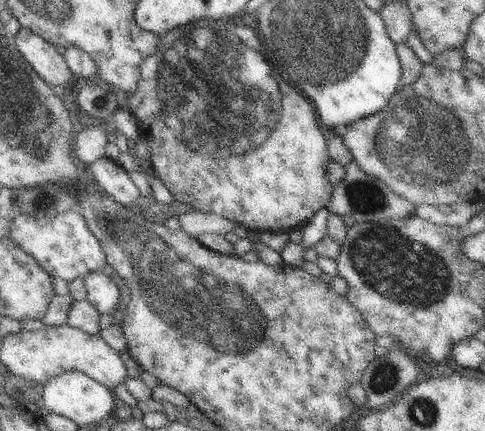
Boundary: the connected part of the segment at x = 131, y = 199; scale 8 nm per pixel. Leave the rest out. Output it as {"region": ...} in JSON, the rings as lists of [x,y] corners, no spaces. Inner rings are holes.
{"region":[[[105,156],[93,162],[89,170],[97,182],[97,188],[104,194],[127,208],[137,206],[137,199],[141,195],[140,189],[118,162],[113,162]]]}

